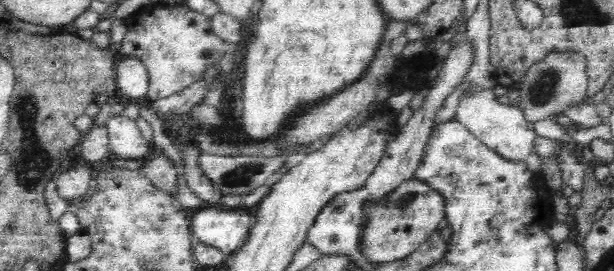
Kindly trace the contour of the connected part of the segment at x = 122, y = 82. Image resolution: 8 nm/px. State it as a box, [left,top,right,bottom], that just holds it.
[115,57,149,99]

